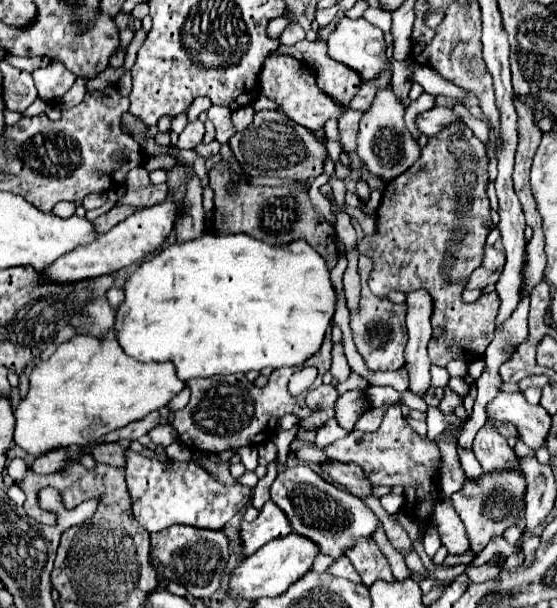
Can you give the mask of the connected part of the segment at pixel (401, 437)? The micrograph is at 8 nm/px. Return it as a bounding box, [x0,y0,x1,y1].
[319,406,441,524]

